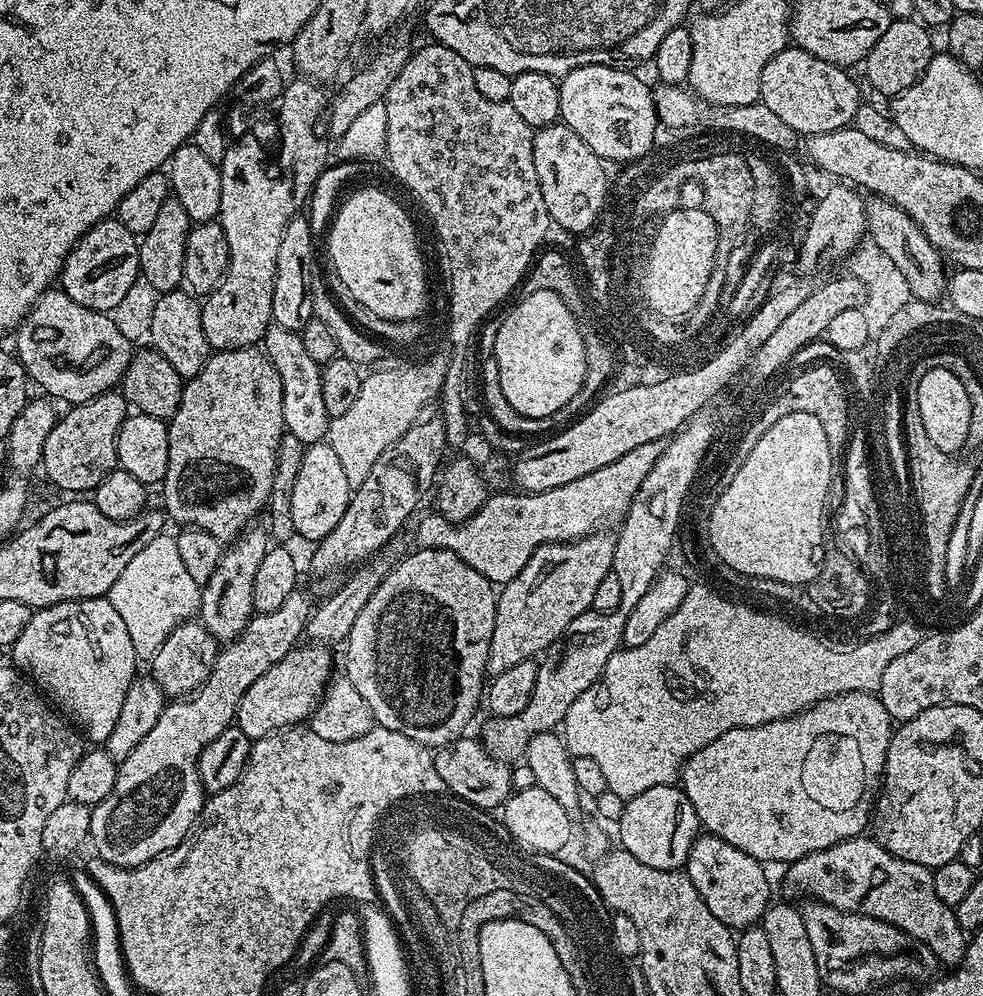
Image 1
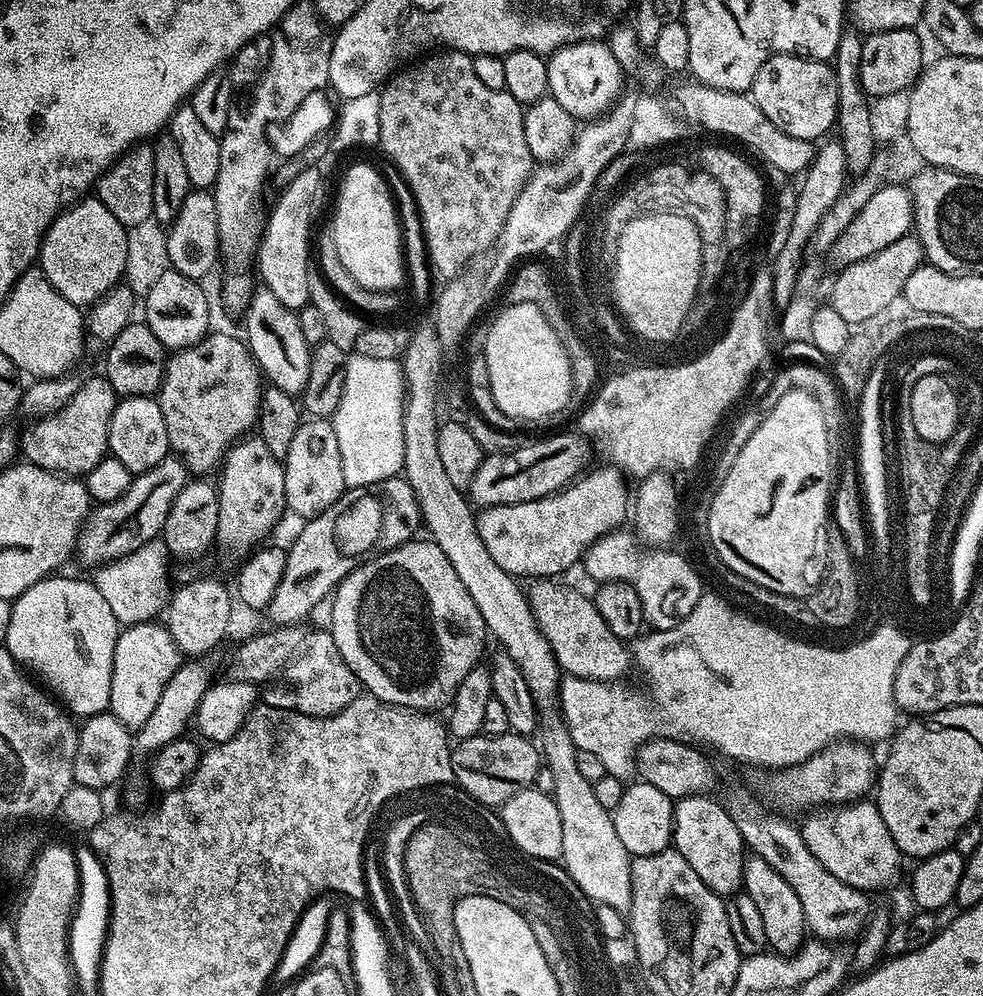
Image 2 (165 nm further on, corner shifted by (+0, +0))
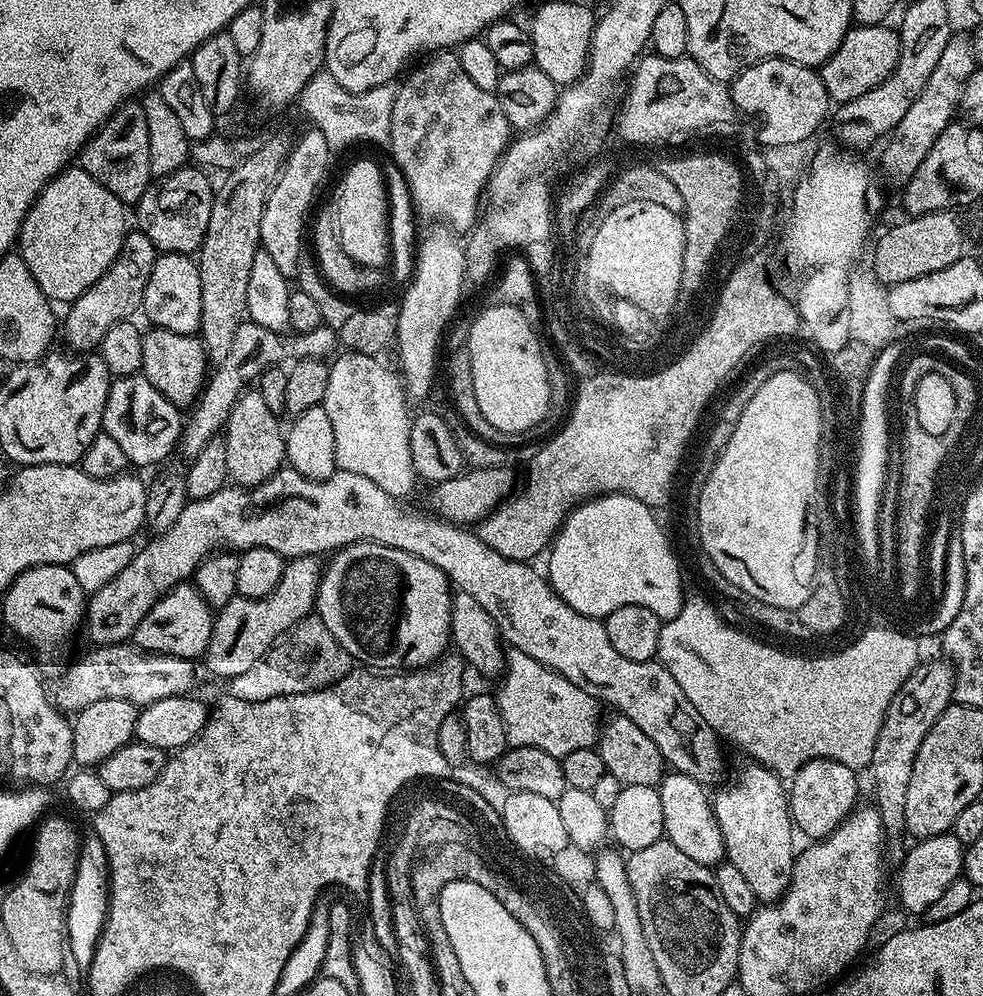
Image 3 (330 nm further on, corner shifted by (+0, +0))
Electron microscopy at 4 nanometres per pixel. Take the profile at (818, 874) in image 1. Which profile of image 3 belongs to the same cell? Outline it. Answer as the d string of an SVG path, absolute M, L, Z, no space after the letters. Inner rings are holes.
M814 758L792 773L790 787L787 789L788 813L792 815L793 825L799 831L801 828L809 836L807 838L809 841L815 842L824 836L829 836L849 816L852 809L857 807L856 795L859 794L860 788L856 785L856 776L858 776L857 769L842 766L842 762L834 762L830 758Z

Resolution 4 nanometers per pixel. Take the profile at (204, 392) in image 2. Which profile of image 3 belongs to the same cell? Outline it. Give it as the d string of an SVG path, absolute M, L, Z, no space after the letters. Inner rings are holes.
M155 326L149 327L144 332L142 374L177 408L184 410L199 401L206 384L204 364L206 365L204 343L199 335L174 334L174 330Z

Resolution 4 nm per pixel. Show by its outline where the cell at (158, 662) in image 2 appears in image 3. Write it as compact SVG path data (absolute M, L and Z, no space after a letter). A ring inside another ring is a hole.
M185 582L172 588L148 611L137 626L134 642L148 652L163 656L182 656L186 660L203 657L212 637L213 609L209 608L202 593L191 583Z

